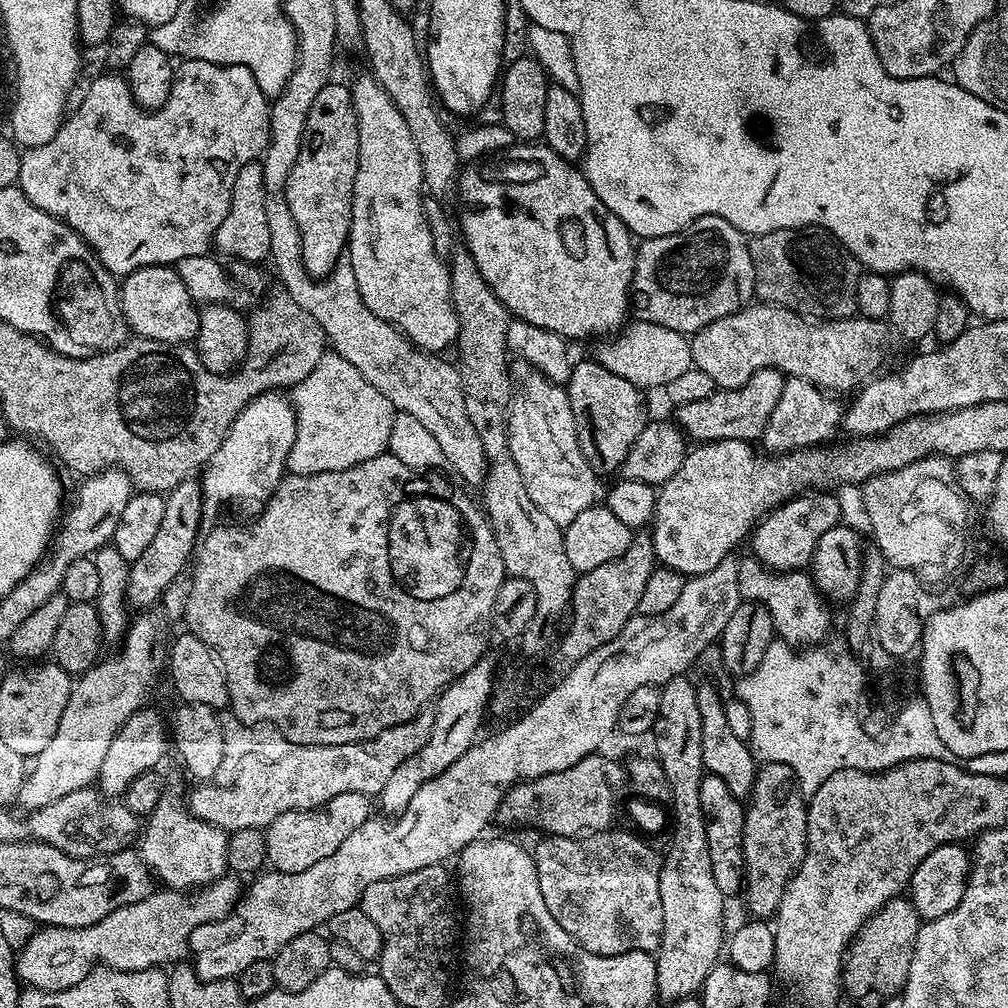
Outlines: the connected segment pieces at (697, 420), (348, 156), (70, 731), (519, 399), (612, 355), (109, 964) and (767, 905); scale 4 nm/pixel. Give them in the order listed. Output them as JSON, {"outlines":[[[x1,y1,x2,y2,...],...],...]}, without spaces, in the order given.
{"outlines":[[[776,368,758,370,740,388,725,388,710,394,702,402,686,402,675,409,675,423,685,437,692,442,709,440,746,440,756,442,764,435,766,422,778,406,778,397,782,395,782,386,786,377]],[[330,82,321,90,318,98,314,98,314,106,310,106,310,114,306,118,306,133,308,137,304,149,298,154,298,162,294,162,294,170,290,170,284,197,300,231,300,249,306,270,314,277,323,278,336,269,345,255,348,231,352,225,352,191,354,178,358,174,358,118,352,90,347,83]],[[140,614,140,616,131,621,130,627,126,633,126,637,122,642,121,650,117,656,112,656,107,660,107,658,101,659,95,664,89,672,83,673,73,683,72,689,70,690,70,698,68,699,68,705,66,710,62,710,62,718,58,721,58,730,54,730,54,738,50,738,48,745,42,749,40,752,40,763,38,770,35,775,31,775,30,778,24,778,24,784,20,787,20,794,18,797,18,804,21,804,21,809,27,810,28,812,36,812,39,808,44,806,50,806,50,802,58,802,58,798,66,798,66,794,74,794,74,790,82,790,83,788,91,788,100,779,100,771,102,770,102,762,106,758,106,750,110,750,110,742,114,742,114,734,118,734,118,730,122,730,122,726,126,722,126,718,130,718,130,714,134,714,142,707,145,707,149,703,148,695,152,692,152,687,156,684,156,679,159,678,160,672,165,671,166,668,166,640,164,644,164,620,160,616,148,616,152,614]],[[517,359,511,365,510,375,512,401,508,407,508,437,518,474,522,474,522,482,526,482,526,491,538,510,562,526,574,522,582,510,597,503,598,473,588,465,580,449,568,393,525,360]],[[639,318,625,323,622,330,611,338,605,339,594,352,594,358,610,374,618,374,618,378,626,378,635,388,662,390,674,378,686,374,686,370,694,367,692,362,692,341,685,333,678,330,666,330,666,326,658,326,654,322,646,322]],[[225,874,221,880,216,880,213,884,207,884,204,888,197,888,191,894,185,894,180,890,156,890,151,896,148,896,144,901,134,902,133,905,122,906,113,913,106,915,96,925,88,925,85,928,56,928,56,927,41,927,39,930,33,931,24,947,19,949,18,955,15,957,16,961,16,975,29,988,37,988,43,992,65,992,68,988,77,988,82,982,82,978,86,978,92,972,92,969,97,965,103,966,113,972,145,972,148,968,163,969,164,964,167,966,175,965,177,962,183,961,189,955,188,939,190,934,194,934,194,930,198,926,202,926,208,922,218,922,222,918,226,918,236,907,242,895,242,884,240,888,241,877,236,874]],[[764,764,756,773,744,814,744,887,742,897,753,917,775,917,782,894,806,850,808,806,798,794,796,777,785,764]]]}

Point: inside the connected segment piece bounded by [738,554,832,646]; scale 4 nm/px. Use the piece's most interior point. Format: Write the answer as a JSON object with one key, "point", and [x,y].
{"point":[800,614]}

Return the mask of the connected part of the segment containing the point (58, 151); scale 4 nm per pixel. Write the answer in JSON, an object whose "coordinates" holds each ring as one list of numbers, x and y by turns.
{"coordinates":[[184,60,175,69,172,78,170,98,161,108,145,110,137,104,127,79,120,74,100,76,84,92,76,113,69,115,61,124,58,134,37,148,25,148,19,153,20,173,18,186,26,194,26,198,38,210,50,214,70,226,94,250,96,257,110,270,113,276,123,278,134,270,154,266,155,264,176,265,182,258,194,258,205,255,213,247,218,226,222,226,222,218,226,218,226,210,230,210,230,194,234,190,234,181,238,178,238,170,244,164,259,161,268,147,268,131,270,130,270,100,262,94,254,74,246,66,237,64,211,64,201,60]]}

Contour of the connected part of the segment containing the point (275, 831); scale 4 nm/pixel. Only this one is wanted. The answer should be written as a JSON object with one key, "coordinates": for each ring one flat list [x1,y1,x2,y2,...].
{"coordinates":[[338,794,338,798,330,798,321,808,311,808,301,812,287,812,282,818,274,818,274,822,264,832,268,864,277,872,301,872,310,870,314,862,322,862,322,858,330,858,358,826,362,826,373,815,373,801,362,794]]}

